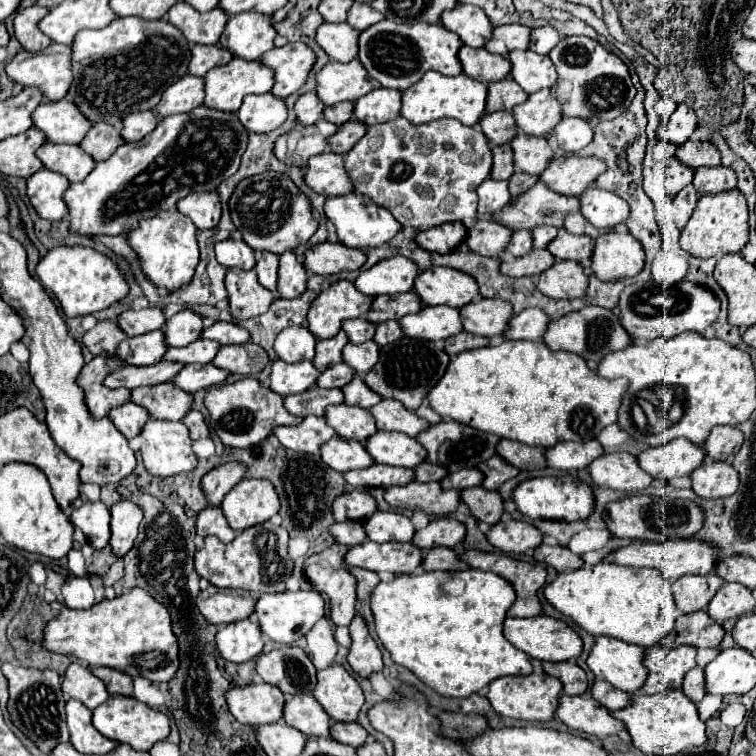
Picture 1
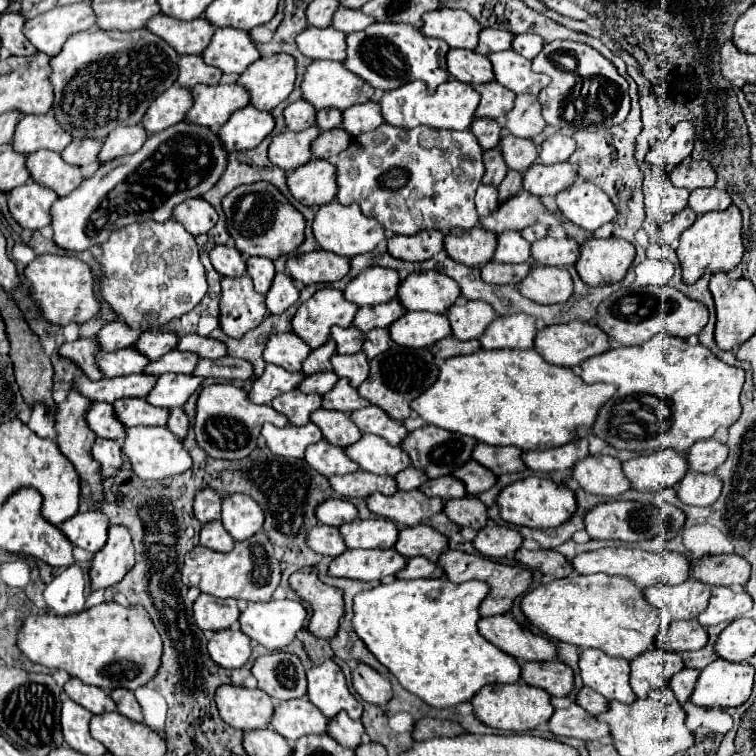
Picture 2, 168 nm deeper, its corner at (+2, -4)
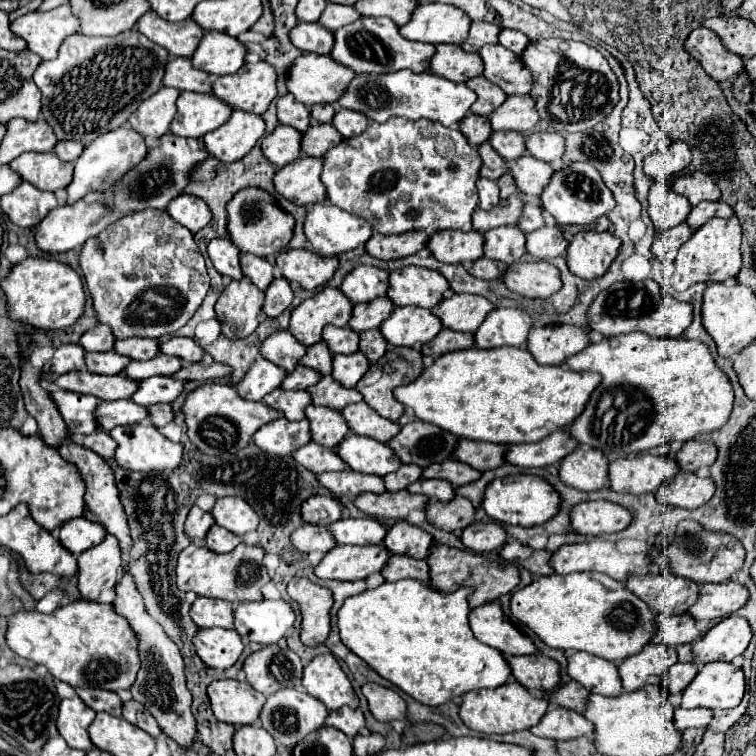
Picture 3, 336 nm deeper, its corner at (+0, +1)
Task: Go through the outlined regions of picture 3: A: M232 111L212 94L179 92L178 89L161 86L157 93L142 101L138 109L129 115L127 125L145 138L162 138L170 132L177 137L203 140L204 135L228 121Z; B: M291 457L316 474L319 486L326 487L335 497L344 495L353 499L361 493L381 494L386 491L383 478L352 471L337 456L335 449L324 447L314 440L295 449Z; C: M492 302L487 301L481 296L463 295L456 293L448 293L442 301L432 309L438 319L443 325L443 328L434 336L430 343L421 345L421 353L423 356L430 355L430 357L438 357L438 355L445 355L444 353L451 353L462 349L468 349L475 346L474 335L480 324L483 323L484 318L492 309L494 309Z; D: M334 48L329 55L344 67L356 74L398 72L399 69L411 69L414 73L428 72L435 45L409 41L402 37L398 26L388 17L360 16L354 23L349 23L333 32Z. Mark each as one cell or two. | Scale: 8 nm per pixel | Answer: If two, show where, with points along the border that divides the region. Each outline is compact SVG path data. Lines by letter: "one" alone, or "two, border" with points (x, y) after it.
A: two, border (180, 92), (175, 101), (176, 109), (173, 119), (169, 123), (169, 131)
B: two, border (347, 468), (319, 472), (316, 475)
C: two, border (443, 328), (452, 328), (472, 334)
D: one

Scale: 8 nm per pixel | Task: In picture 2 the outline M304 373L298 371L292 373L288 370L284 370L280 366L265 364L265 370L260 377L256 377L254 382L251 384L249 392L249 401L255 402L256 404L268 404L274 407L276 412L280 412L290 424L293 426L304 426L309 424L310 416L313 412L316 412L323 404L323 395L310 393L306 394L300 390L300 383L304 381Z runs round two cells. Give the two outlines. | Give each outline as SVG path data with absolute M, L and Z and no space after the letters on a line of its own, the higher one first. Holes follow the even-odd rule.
M267 363L263 374L256 377L256 380L251 384L249 401L271 405L272 400L280 394L300 387L304 377L305 375L301 371L292 373L280 366Z
M290 390L280 394L271 402L276 412L280 412L293 426L304 426L309 424L310 416L323 404L323 395L306 394L300 390Z

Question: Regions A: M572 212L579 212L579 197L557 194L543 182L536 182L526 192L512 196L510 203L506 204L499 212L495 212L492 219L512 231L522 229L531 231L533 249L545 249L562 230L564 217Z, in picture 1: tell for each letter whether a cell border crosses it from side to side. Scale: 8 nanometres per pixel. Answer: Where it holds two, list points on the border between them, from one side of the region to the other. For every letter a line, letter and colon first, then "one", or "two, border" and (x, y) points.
A: two, border (530, 230), (540, 224), (553, 225), (559, 230)

